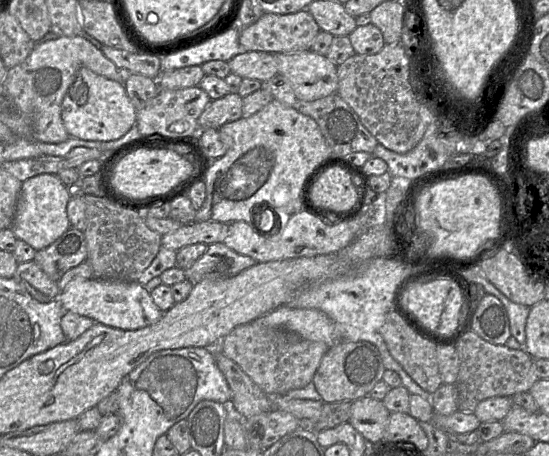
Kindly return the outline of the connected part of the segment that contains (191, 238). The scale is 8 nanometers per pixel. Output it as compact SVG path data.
M217 221L193 222L183 224L173 232L162 235L161 245L175 251L181 248L204 243L206 245L222 243L228 235L229 224Z

